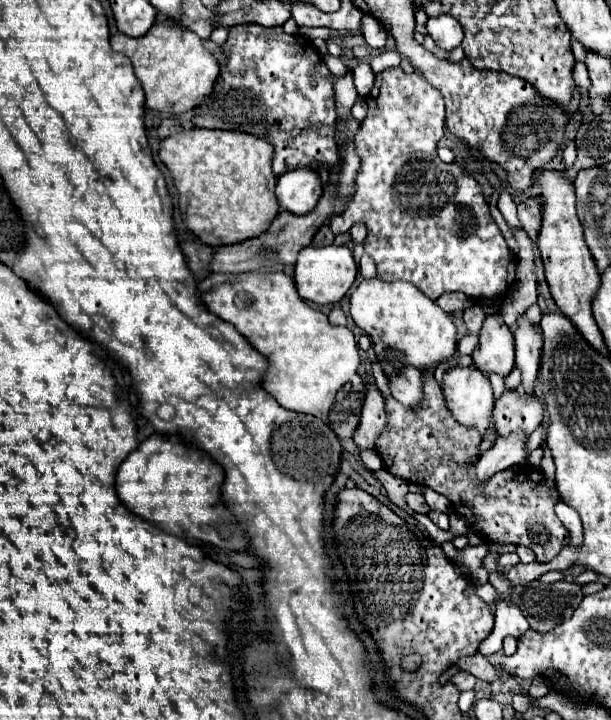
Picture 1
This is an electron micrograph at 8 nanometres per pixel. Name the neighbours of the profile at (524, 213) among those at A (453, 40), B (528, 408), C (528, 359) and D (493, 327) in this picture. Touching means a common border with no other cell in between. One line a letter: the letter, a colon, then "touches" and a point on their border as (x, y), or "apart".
A: apart
B: apart
C: apart
D: apart

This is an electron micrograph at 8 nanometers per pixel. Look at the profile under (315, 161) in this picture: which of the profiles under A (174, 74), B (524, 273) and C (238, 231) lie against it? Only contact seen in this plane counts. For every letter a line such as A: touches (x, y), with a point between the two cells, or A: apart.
A: touches (212, 88)
B: apart
C: touches (249, 134)

